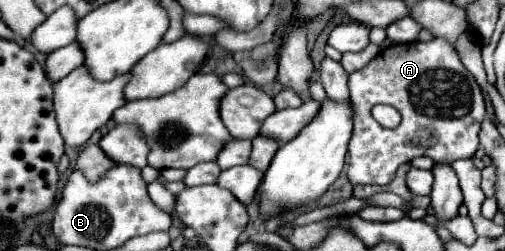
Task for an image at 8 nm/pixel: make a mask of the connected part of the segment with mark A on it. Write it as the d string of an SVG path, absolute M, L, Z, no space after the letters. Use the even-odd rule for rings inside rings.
M446 39L390 45L364 69L352 73L348 87L354 105L354 135L348 151L348 179L352 185L388 185L402 163L422 155L436 163L474 157L480 123L486 115L484 97ZM380 103L400 111L402 123L396 129L378 127L378 121L372 119L372 107Z

